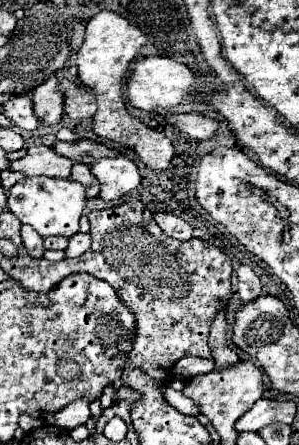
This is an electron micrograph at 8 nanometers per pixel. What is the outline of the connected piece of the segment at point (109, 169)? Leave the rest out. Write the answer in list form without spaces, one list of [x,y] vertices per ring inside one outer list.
[[[126,155],[114,159],[100,159],[92,165],[92,173],[100,181],[100,197],[104,201],[112,201],[130,193],[134,187],[140,185],[142,179],[138,165]]]

